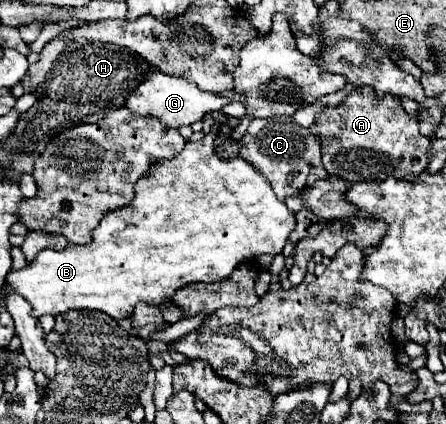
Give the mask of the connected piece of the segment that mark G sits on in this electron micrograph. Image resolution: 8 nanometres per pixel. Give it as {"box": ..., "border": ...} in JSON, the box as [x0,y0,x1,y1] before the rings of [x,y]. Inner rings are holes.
{"box":[125,72,231,128],"border":[[[153,72],[147,76],[147,80],[137,86],[137,90],[133,90],[125,102],[125,106],[135,112],[135,114],[151,114],[155,118],[159,118],[165,126],[171,128],[179,128],[179,126],[189,126],[193,122],[199,122],[207,112],[215,112],[221,110],[223,106],[227,106],[231,100],[219,94],[211,94],[211,92],[203,92],[199,90],[191,80],[187,78],[173,78],[167,76],[163,72]]]}

